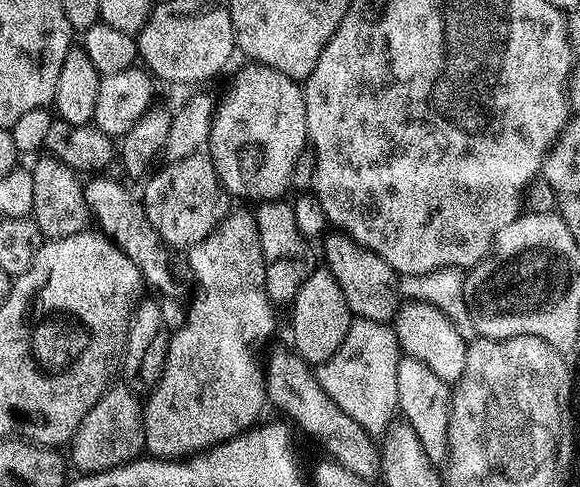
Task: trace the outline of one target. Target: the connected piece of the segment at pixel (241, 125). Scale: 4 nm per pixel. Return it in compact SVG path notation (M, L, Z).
M246 63L231 79L230 86L226 89L226 98L217 102L210 128L208 155L227 193L235 198L247 197L253 203L285 198L286 189L291 188L293 168L296 167L300 153L306 148L308 138L303 86L272 67Z

